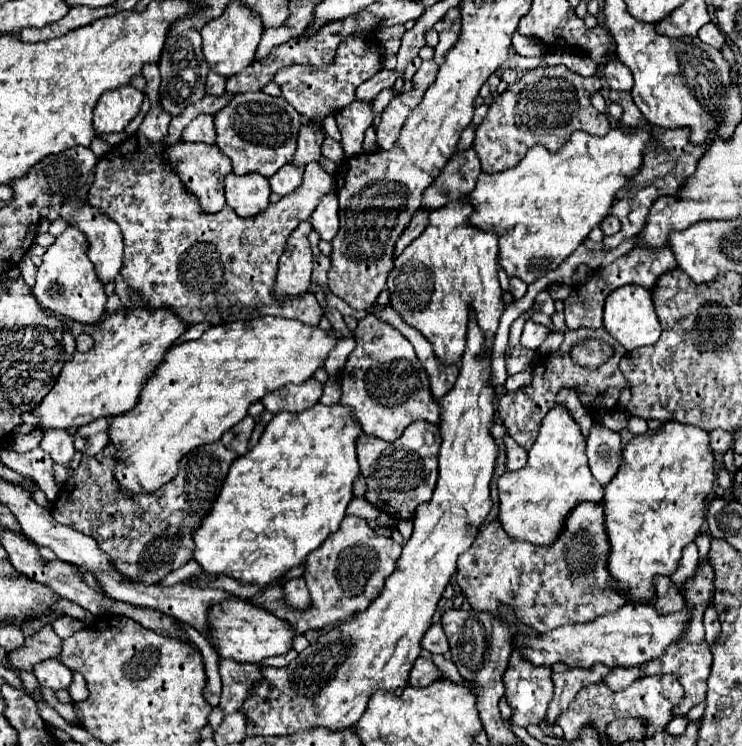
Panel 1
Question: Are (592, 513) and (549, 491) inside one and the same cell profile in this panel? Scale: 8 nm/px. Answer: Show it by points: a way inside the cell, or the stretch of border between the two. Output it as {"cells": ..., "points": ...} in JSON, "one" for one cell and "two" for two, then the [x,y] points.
{"cells":"two","points":[[536,546],[547,547],[553,545],[562,534],[565,522],[568,520],[568,515],[578,505],[581,505],[583,502],[602,503]]}

